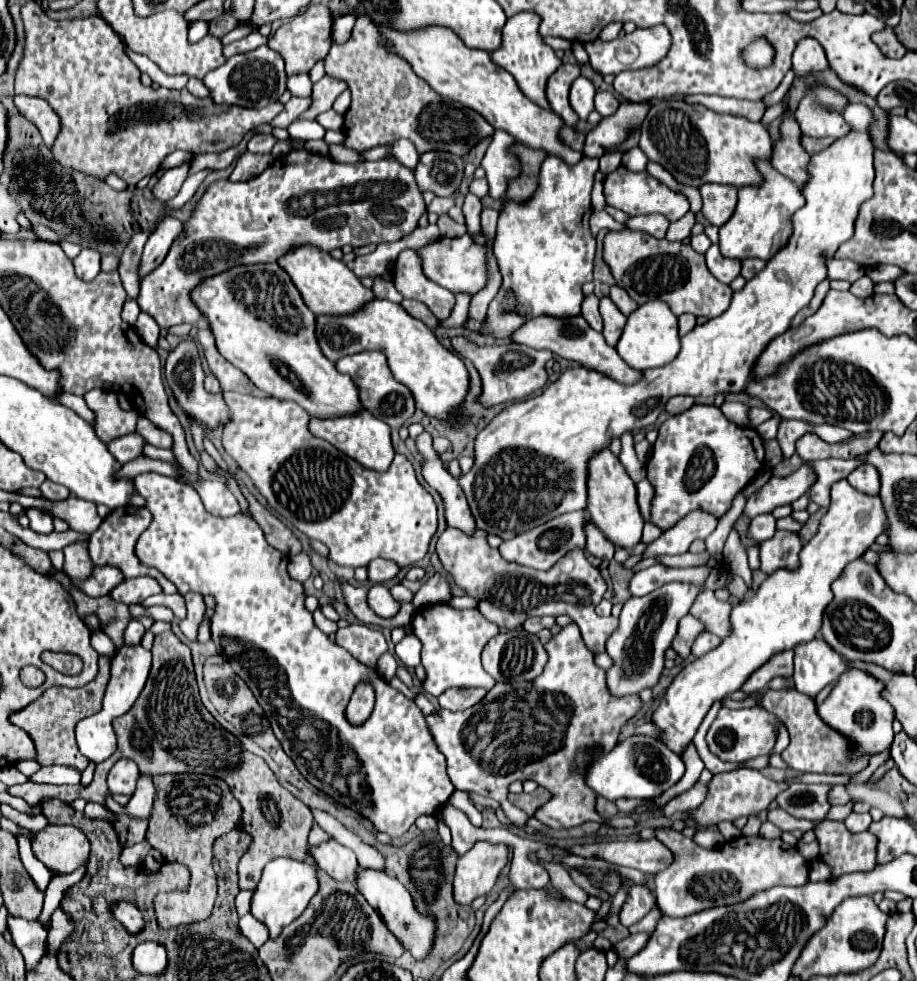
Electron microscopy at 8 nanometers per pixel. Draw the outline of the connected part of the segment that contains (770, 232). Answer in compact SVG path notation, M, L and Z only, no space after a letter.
M760 162L760 172L764 174L764 186L746 186L738 190L738 206L732 218L720 228L720 252L726 258L760 258L768 262L788 242L788 236L792 234L790 216L804 206L804 196L800 188L792 180L776 172L770 162Z

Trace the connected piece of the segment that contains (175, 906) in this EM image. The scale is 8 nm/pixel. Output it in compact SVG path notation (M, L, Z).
M158 774L154 776L156 800L148 826L146 840L156 848L164 860L182 862L188 866L192 880L188 890L159 893L154 898L154 910L162 928L176 928L180 924L194 924L206 920L212 912L217 896L213 871L214 840L240 824L240 804L232 796L228 784L220 778L202 774Z

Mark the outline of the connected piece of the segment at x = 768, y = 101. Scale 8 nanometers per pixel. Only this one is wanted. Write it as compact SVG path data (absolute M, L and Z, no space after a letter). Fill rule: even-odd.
M790 70L790 72L786 73L786 78L784 78L784 82L780 83L780 86L774 92L767 94L763 98L763 102L766 107L771 106L772 104L777 104L780 102L783 97L786 95L790 88L790 84L792 84L792 80L794 80L794 72Z

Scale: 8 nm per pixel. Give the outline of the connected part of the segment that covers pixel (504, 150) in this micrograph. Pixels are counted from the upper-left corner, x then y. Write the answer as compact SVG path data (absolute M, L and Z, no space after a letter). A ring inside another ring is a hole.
M496 130L486 150L482 168L486 170L486 180L492 198L502 198L508 188L508 180L520 176L520 158L508 152L508 148L514 144L516 144L514 136L508 136L508 132L504 130Z

